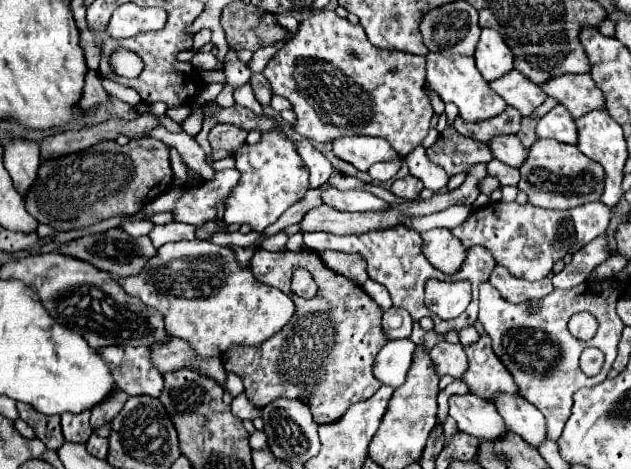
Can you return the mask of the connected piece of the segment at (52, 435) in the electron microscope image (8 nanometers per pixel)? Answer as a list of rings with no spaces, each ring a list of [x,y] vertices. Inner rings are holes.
[[[18,403],[20,419],[24,419],[36,433],[36,437],[52,451],[58,451],[64,443],[62,431],[60,431],[60,417],[42,417],[38,411],[32,411],[32,407],[24,407],[24,403]]]

